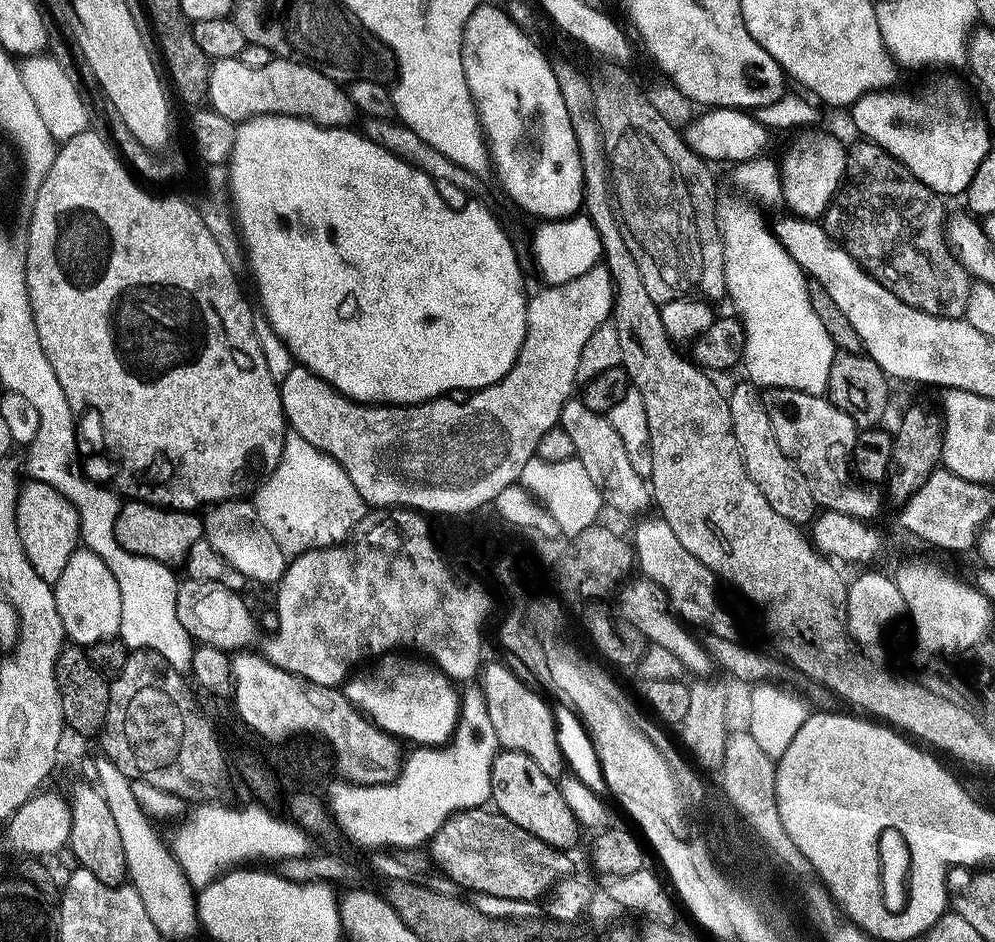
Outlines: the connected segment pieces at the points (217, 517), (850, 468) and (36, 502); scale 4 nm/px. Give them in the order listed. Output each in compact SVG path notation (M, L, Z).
M229 502L213 507L206 516L206 539L234 570L238 570L253 585L272 584L279 585L288 572L289 557L284 555L282 546L270 534L270 530L262 522L255 503Z
M774 388L763 393L764 405L770 414L770 426L774 426L774 438L778 438L778 446L802 470L802 478L806 478L810 486L810 494L814 494L817 505L823 511L837 512L855 520L876 522L880 511L884 508L884 500L879 496L877 489L872 486L862 486L854 471L856 459L856 437L858 429L854 418L850 414L842 414L838 406L834 406L824 396L811 396L798 390Z
M40 480L25 483L17 500L17 528L30 565L48 584L55 585L76 550L81 547L80 512L54 486Z

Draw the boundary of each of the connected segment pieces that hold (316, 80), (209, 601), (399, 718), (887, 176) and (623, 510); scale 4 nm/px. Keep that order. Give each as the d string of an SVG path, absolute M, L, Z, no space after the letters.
M223 58L216 60L212 67L212 81L208 86L210 108L219 115L225 116L233 124L239 126L250 120L257 120L259 116L293 116L296 120L308 120L318 124L321 128L351 129L358 115L356 103L348 96L347 87L335 84L327 71L307 62L290 60L287 58L273 59L270 66L265 68L251 68L246 66L243 59Z
M184 580L176 592L178 620L192 640L199 645L214 649L236 652L249 649L256 636L256 620L249 616L241 595L231 592L221 583L200 583L197 580Z
M404 654L389 655L375 665L377 668L373 672L349 679L346 684L349 703L400 742L409 740L412 746L425 749L451 745L462 715L462 696L456 693L457 685L431 663L420 658L407 660L406 657Z
M861 139L859 143L851 145L848 174L835 205L828 209L827 227L837 228L842 247L906 306L934 318L965 319L974 281L949 243L945 201L936 198L931 204L924 200L923 182L914 178L898 158L869 140Z
M574 398L564 408L560 425L573 439L577 459L586 467L587 474L598 486L600 495L610 510L612 508L624 516L639 517L644 514L642 512L651 509L654 502L651 487L647 479L630 466L625 443L607 417L594 414L581 399Z

